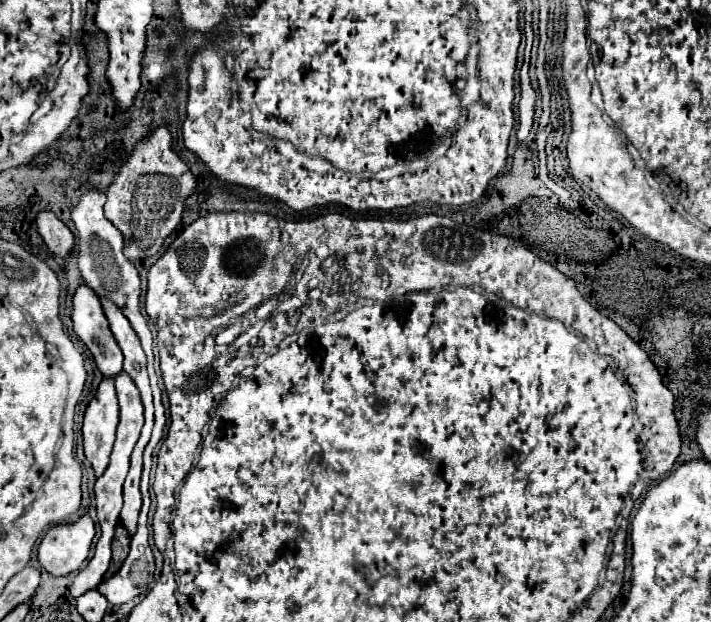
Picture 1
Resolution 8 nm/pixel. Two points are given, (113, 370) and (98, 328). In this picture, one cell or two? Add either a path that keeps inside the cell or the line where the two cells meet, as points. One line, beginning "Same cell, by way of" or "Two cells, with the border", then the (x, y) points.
Same cell, by way of (108, 349)

